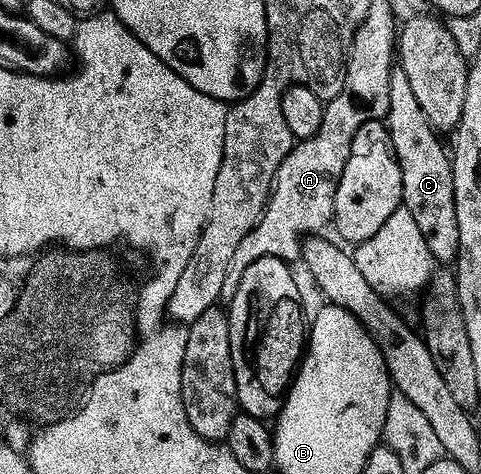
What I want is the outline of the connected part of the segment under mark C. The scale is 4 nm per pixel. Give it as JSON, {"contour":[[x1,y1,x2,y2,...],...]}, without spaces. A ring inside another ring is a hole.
{"contour":[[397,65,390,68,388,77,388,113,385,125,390,133,390,148,400,165,402,206,412,213,416,226,428,245,430,258,438,265,450,265,458,257,459,233,456,230,456,201,452,193,452,169,447,148,442,148,439,132,430,126,420,101,412,93,404,69]]}

